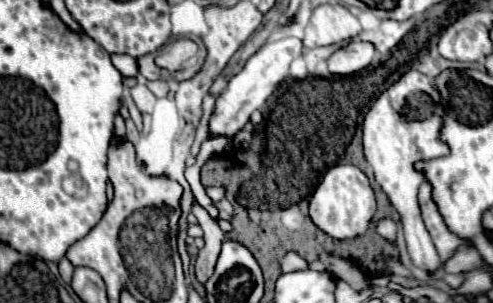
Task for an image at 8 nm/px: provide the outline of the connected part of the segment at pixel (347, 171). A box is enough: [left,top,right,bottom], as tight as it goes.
[309,164,375,240]

